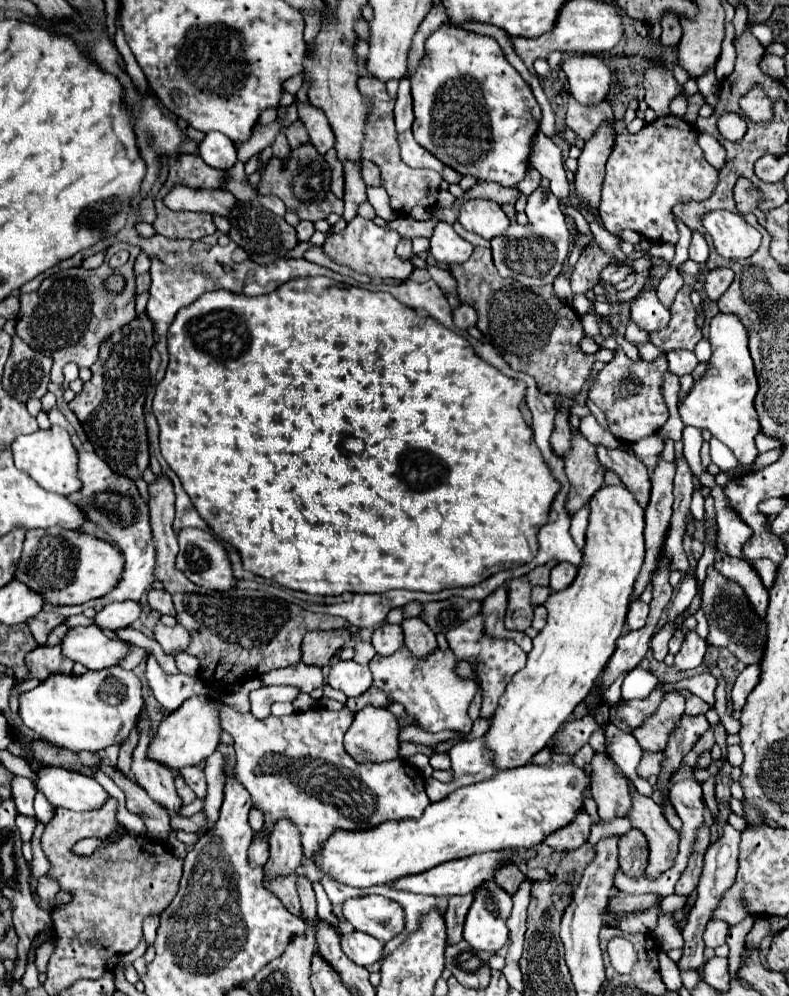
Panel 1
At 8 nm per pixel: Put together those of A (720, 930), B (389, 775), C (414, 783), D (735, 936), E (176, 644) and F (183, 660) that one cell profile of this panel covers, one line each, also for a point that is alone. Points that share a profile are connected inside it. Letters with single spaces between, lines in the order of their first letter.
A
B C
D
E
F

